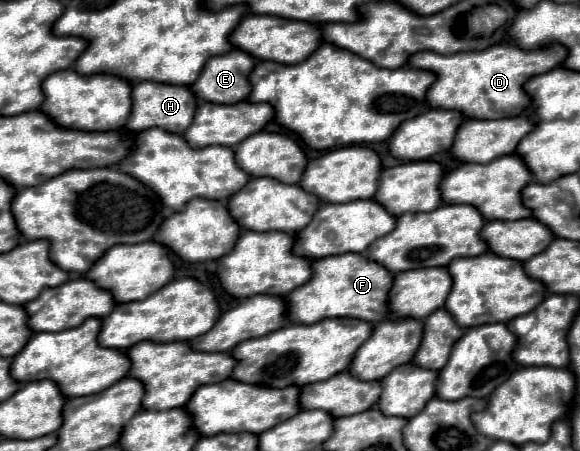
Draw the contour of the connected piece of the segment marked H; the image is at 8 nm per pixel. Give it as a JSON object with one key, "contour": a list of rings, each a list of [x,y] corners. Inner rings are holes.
{"contour":[[[141,82],[135,84],[131,90],[131,116],[125,124],[127,132],[141,132],[147,128],[163,128],[165,132],[173,134],[183,134],[189,124],[193,122],[195,108],[197,108],[197,98],[189,92],[187,86],[171,86],[171,84],[157,84],[157,82]]]}

